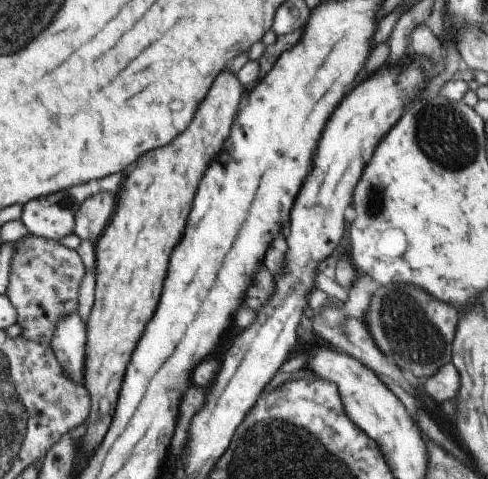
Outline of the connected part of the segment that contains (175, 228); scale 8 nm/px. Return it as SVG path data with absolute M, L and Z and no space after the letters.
M222 72L198 106L188 128L168 146L144 154L130 170L118 194L114 216L95 242L96 302L87 322L88 354L83 384L92 402L82 442L88 454L102 442L112 422L110 414L114 414L128 362L146 324L156 312L168 260L184 234L196 186L230 134L240 98L242 86L236 76Z

